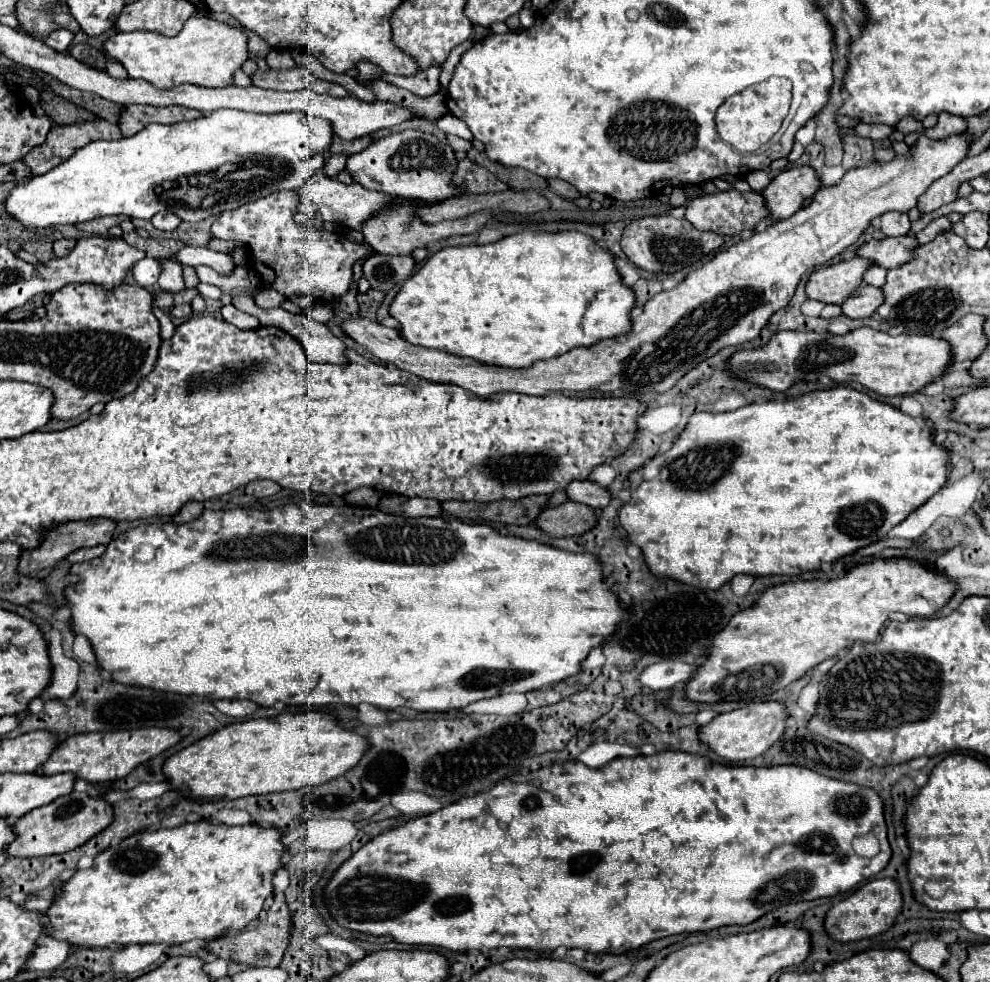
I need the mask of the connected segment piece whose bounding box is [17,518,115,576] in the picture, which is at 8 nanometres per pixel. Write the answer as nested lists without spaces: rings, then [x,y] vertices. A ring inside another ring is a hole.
[[[91,518],[91,520],[85,520],[85,522],[71,520],[71,522],[65,522],[61,526],[51,526],[51,528],[47,528],[43,532],[43,540],[41,540],[41,544],[37,548],[21,552],[17,572],[27,576],[27,574],[33,574],[37,570],[47,570],[47,568],[55,566],[57,560],[65,558],[69,552],[73,552],[77,548],[97,546],[97,544],[109,544],[111,538],[113,538],[113,528],[115,528],[115,522],[107,520],[107,518]]]

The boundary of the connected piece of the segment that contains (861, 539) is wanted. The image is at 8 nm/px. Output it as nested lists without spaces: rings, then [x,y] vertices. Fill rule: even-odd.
[[[833,386],[827,390],[815,390],[803,394],[795,400],[783,402],[767,402],[767,404],[747,404],[735,412],[699,412],[689,418],[689,424],[673,442],[673,446],[651,458],[651,462],[643,464],[639,470],[633,470],[627,478],[631,498],[619,510],[619,526],[627,532],[627,540],[637,544],[643,552],[645,564],[651,574],[657,578],[673,578],[697,588],[717,590],[725,582],[729,582],[737,574],[751,576],[769,576],[769,574],[801,574],[809,570],[819,570],[825,562],[835,562],[845,554],[879,542],[891,528],[903,522],[913,510],[917,510],[923,502],[927,502],[933,494],[937,494],[947,482],[947,460],[949,454],[931,440],[931,428],[927,426],[923,416],[907,416],[897,408],[871,400],[867,394],[849,388],[849,386]]]

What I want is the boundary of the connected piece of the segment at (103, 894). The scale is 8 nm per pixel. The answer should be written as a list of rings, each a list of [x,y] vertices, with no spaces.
[[[199,820],[129,836],[95,856],[91,868],[77,868],[75,874],[59,886],[53,904],[45,912],[51,926],[49,936],[73,946],[109,948],[113,944],[181,944],[239,932],[259,918],[265,898],[273,894],[271,878],[273,872],[283,866],[281,858],[285,852],[287,848],[281,844],[281,832],[257,824],[225,826]]]

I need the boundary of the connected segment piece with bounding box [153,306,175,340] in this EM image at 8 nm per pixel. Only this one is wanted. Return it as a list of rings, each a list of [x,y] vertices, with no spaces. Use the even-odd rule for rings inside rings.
[[[153,306],[153,314],[155,314],[156,318],[160,323],[161,338],[163,340],[170,339],[175,332],[175,326],[171,322],[170,316],[163,312],[161,309],[159,309],[157,306]]]

